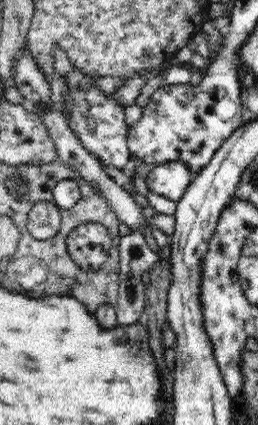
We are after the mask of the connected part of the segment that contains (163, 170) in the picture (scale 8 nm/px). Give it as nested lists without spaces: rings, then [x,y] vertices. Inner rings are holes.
[[[176,160],[151,166],[145,182],[154,194],[176,202],[182,198],[193,177],[191,170],[183,162]]]

